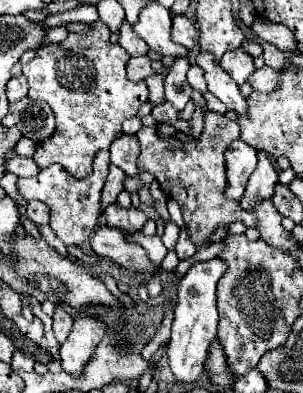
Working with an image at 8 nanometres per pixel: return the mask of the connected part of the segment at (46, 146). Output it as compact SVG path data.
M102 21L90 27L92 29L84 35L68 35L58 45L40 47L36 57L24 65L24 77L28 79L28 85L30 85L28 97L46 101L56 115L56 131L52 133L52 137L48 137L36 147L34 161L38 169L46 169L52 163L58 163L68 171L68 175L76 179L90 175L94 155L100 149L108 149L110 143L122 135L122 121L126 117L136 115L140 105L148 101L146 83L144 81L134 83L126 77L126 63L130 55L118 43L110 43L110 29Z

